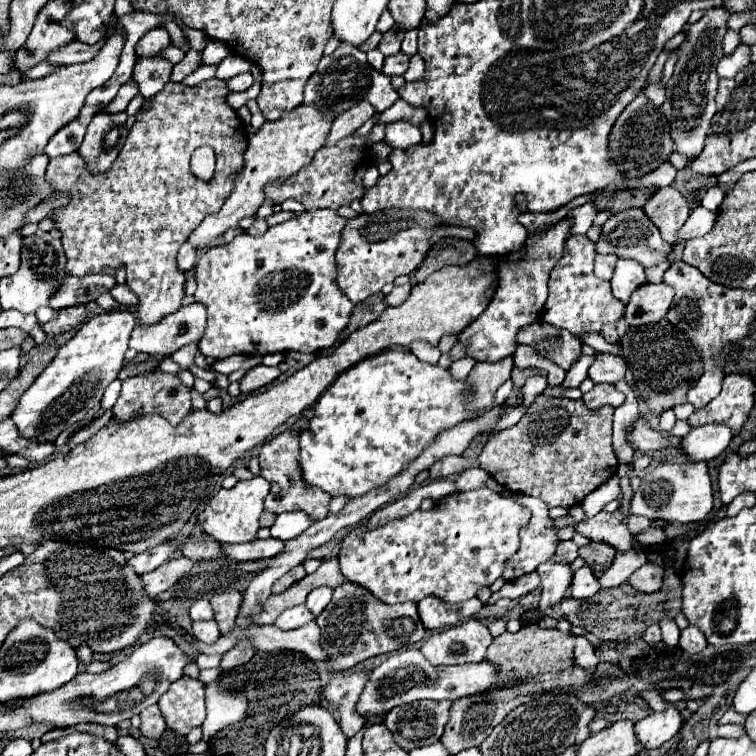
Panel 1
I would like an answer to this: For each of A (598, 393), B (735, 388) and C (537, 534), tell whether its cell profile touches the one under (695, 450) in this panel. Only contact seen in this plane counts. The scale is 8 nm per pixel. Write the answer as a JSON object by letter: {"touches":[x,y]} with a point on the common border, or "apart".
{"A":"apart","B":{"touches":[716,423]},"C":"apart"}

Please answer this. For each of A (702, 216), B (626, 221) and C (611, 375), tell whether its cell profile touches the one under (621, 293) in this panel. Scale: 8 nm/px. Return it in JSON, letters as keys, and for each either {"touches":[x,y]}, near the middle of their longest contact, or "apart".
{"A":"apart","B":{"touches":[633,260]},"C":"apart"}

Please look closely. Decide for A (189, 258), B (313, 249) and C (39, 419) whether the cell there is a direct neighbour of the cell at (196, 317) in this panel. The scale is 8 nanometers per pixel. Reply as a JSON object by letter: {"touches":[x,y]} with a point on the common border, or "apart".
{"A":"apart","B":{"touches":[206,319]},"C":{"touches":[130,335]}}

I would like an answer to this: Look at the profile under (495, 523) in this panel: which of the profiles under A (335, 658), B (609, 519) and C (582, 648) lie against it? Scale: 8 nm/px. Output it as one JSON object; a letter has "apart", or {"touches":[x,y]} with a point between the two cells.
{"A":{"touches":[376,596]},"B":"apart","C":"apart"}

